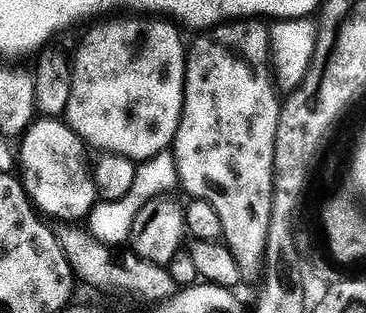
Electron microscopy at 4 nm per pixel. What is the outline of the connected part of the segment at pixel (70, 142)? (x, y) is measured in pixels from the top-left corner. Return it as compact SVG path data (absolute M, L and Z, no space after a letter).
M47 115L41 119L35 120L20 137L20 180L30 200L47 218L63 217L66 223L81 222L100 201L91 166L86 166L87 146L65 120Z

